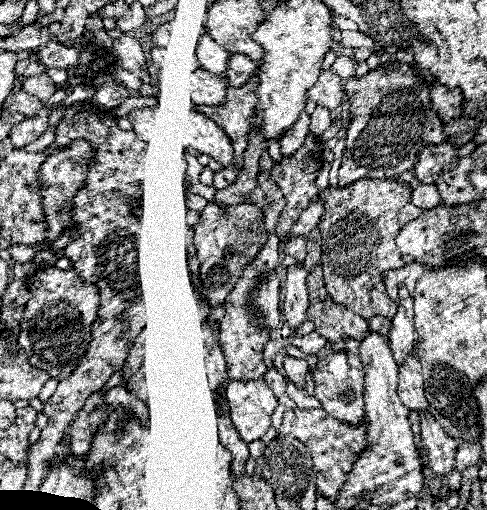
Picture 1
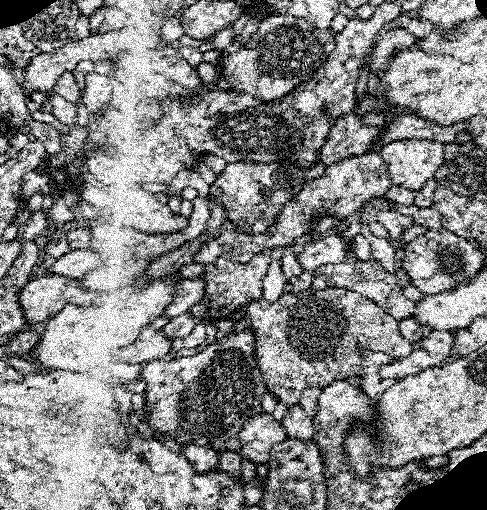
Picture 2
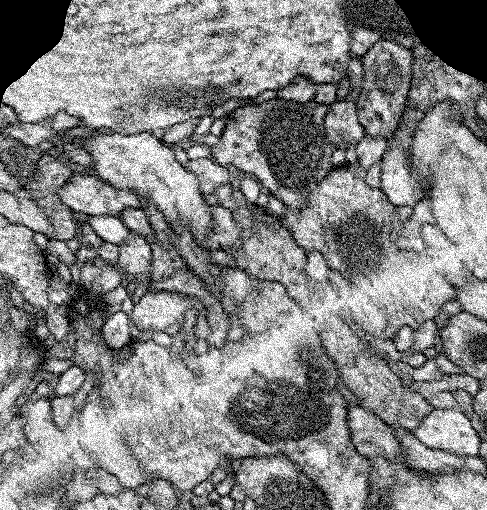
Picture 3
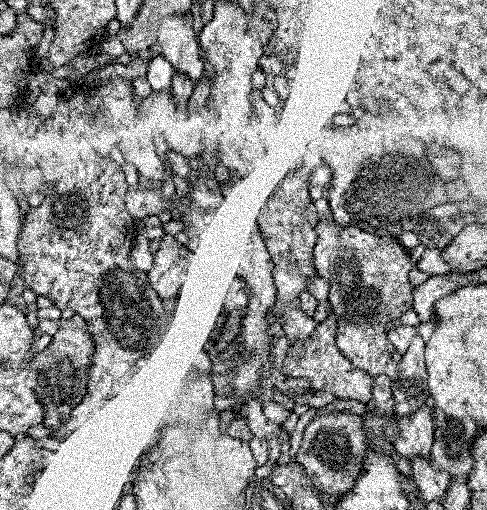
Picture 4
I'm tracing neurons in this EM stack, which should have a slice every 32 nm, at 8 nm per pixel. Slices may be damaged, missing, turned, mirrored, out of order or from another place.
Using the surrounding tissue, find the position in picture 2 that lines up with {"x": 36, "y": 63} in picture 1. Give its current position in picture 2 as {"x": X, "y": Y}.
{"x": 44, "y": 114}

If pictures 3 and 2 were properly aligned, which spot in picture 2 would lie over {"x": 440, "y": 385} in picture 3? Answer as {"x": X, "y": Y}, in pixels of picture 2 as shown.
{"x": 402, "y": 210}

